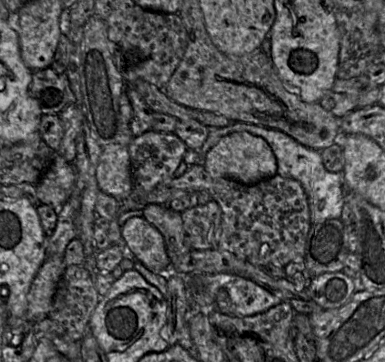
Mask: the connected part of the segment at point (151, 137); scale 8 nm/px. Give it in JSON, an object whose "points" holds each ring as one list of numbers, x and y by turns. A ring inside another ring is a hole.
{"points":[[150,130,133,138,128,145,132,190,137,196,145,196,157,185,170,181,183,161,186,144,174,133,160,133]]}

